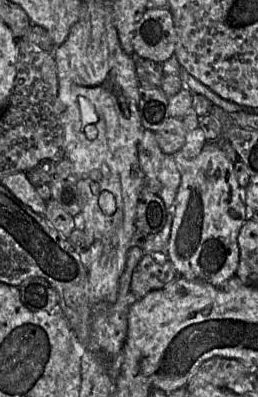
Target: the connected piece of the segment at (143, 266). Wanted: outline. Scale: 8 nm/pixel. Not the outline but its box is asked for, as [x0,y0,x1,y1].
[130,254,178,300]

